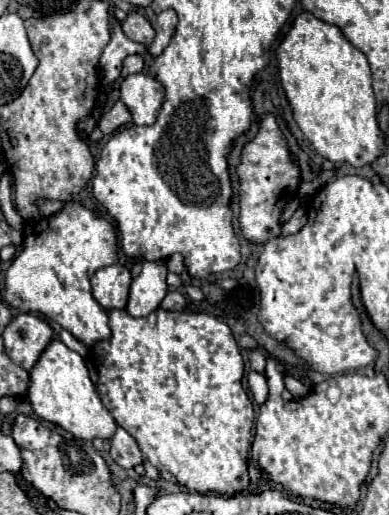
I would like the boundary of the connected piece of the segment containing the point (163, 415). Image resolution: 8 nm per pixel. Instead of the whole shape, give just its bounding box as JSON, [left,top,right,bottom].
[90,307,255,497]

